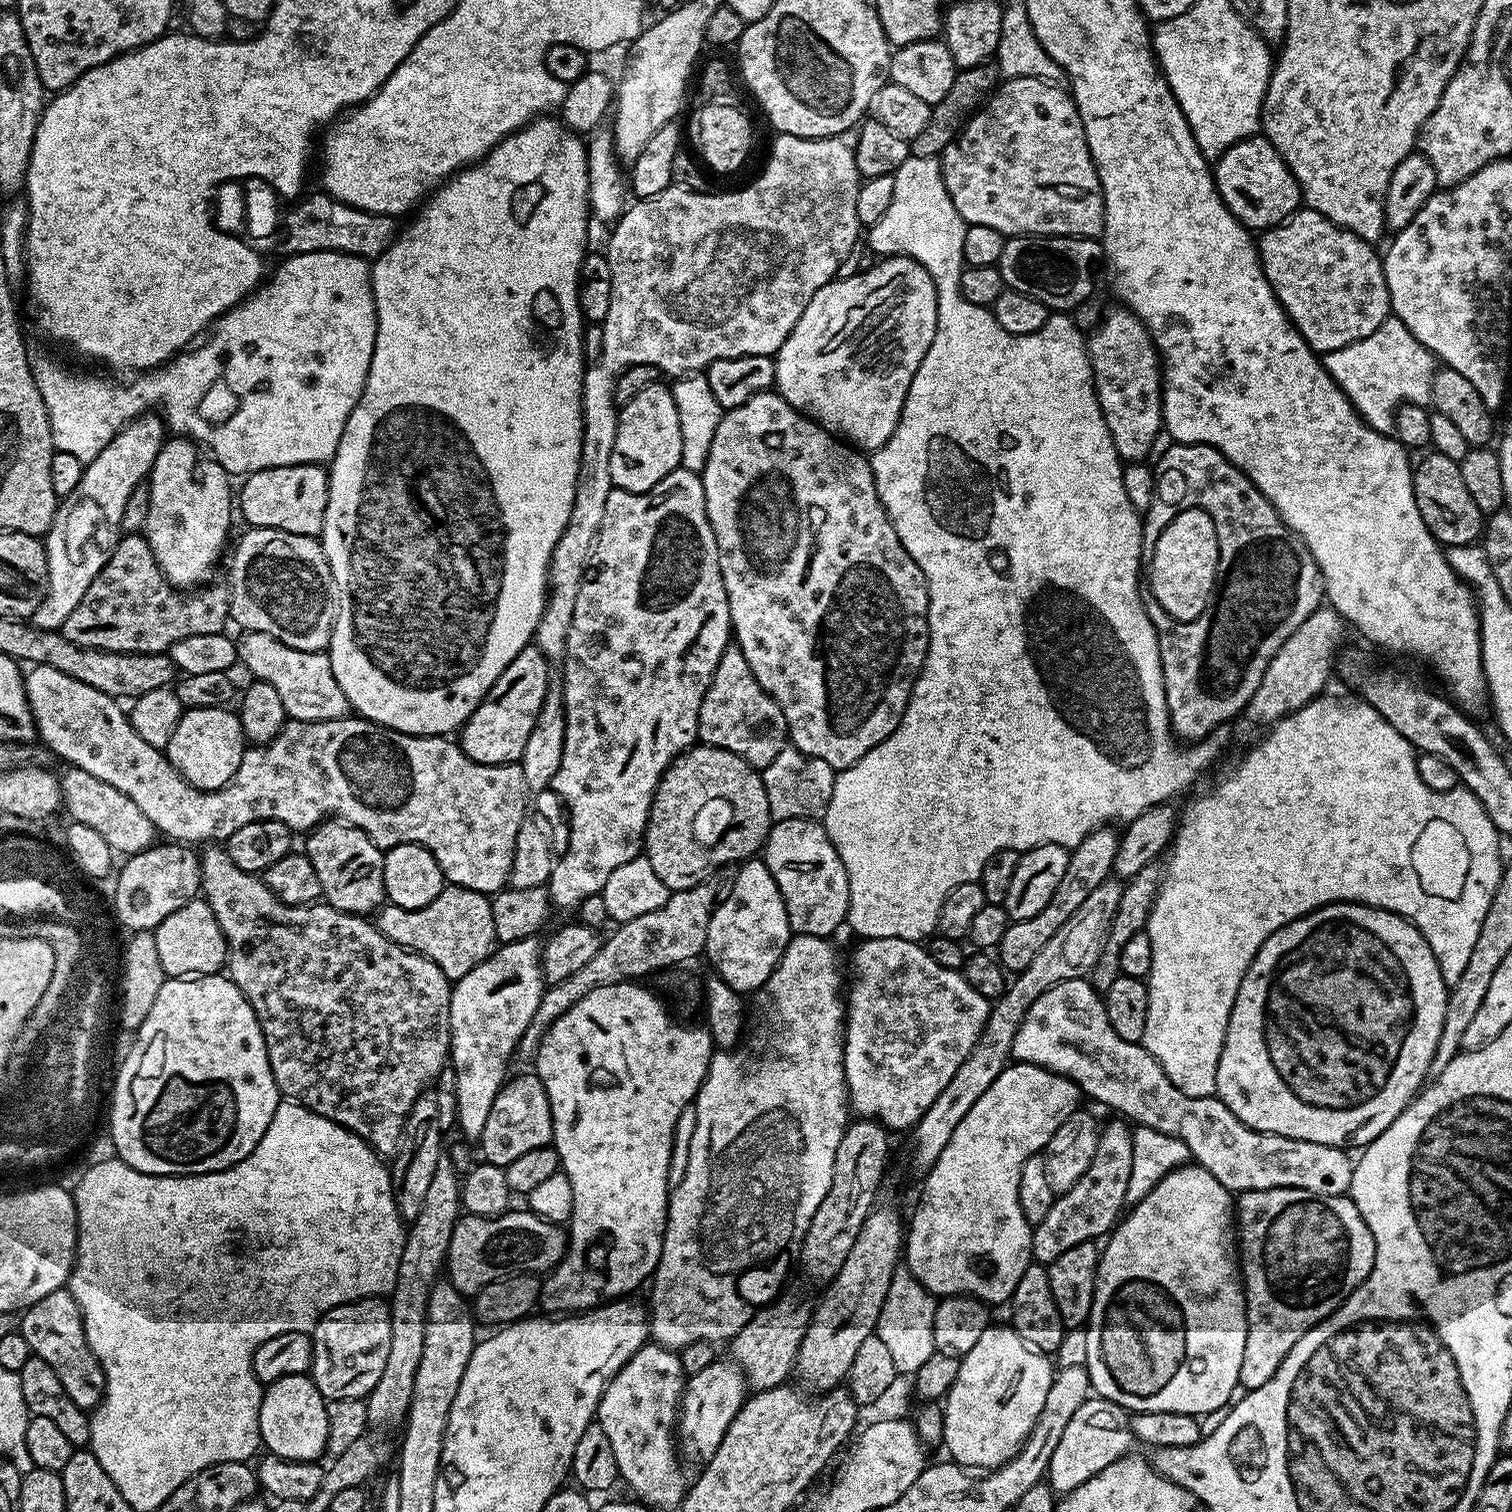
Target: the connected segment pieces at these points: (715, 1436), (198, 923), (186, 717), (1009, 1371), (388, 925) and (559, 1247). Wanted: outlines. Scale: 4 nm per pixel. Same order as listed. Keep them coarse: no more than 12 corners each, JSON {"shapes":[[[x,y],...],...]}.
{"shapes":[[[717,1358],[684,1381],[674,1439],[692,1464],[718,1450],[746,1399]],[[203,898],[157,926],[165,977],[214,976],[228,943]],[[227,707],[187,709],[167,758],[204,792],[234,778],[246,747]],[[982,1330],[942,1401],[943,1447],[1000,1468],[1030,1434],[1054,1364]],[[446,886],[380,933],[461,980],[497,947],[491,899]],[[531,1210],[461,1215],[447,1283],[465,1297],[544,1274],[569,1233]]]}

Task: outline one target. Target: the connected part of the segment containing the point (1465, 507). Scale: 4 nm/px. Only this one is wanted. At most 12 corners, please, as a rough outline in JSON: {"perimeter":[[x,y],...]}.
{"perimeter":[[1435,450],[1412,473],[1422,522],[1442,546],[1486,527],[1459,463]]}

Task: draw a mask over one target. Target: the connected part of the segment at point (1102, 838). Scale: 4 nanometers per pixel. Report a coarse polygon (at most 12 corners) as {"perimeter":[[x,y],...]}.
{"perimeter":[[1112,826],[1071,849],[1054,898],[1013,920],[1001,968],[1024,972],[1038,950],[1113,875],[1120,836]]}

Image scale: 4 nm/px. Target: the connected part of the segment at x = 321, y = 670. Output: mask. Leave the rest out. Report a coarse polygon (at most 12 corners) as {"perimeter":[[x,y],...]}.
{"perimeter":[[261,632],[236,640],[239,663],[270,682],[293,720],[350,709],[327,651]]}

